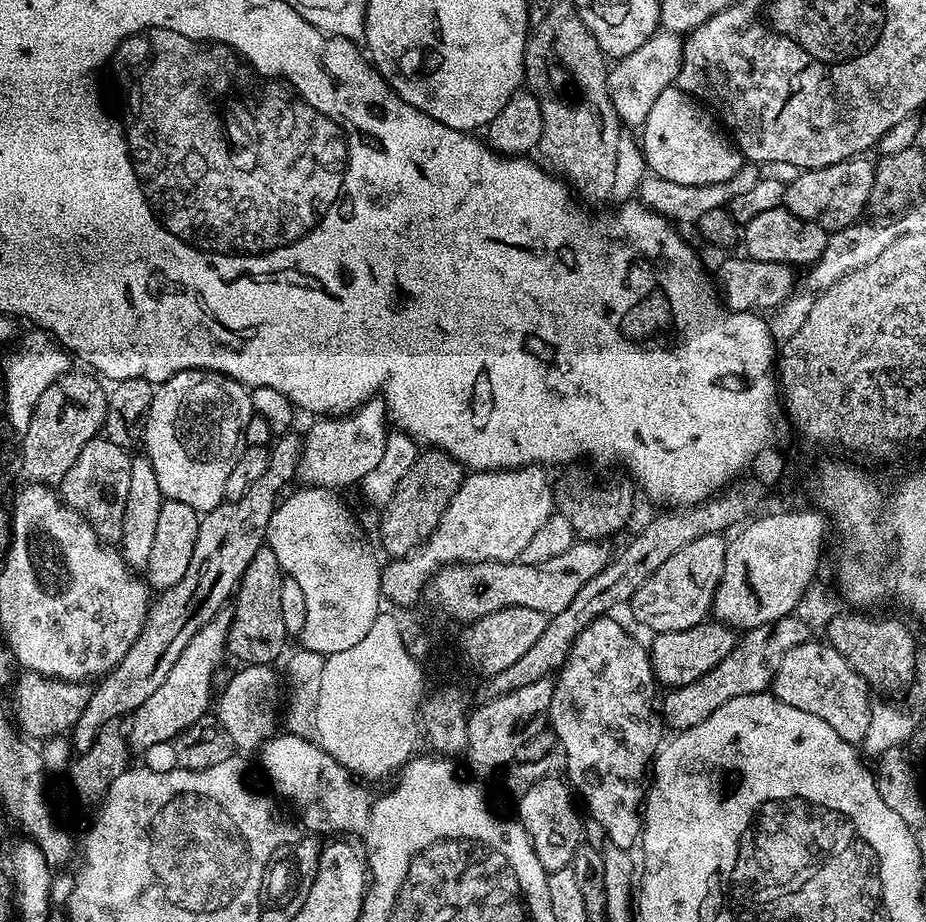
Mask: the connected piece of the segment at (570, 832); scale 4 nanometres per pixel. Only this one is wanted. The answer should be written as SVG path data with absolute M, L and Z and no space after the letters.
M555 774L546 775L538 782L534 782L534 786L526 790L526 794L518 797L519 823L523 824L534 846L534 854L538 854L538 862L542 862L544 871L547 873L569 867L582 842L581 809L574 799L573 789L561 777L560 780Z

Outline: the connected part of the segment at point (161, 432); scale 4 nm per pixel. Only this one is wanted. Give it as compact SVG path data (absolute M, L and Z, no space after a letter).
M205 368L176 372L174 378L155 385L155 390L144 423L143 455L147 456L150 466L154 466L154 475L165 500L186 502L186 506L201 514L210 512L225 501L226 477L234 470L234 462L242 451L244 422L252 407L250 391L229 376Z

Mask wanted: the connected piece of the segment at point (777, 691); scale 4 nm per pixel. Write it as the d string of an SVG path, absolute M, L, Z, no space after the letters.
M826 642L799 644L794 646L794 650L787 652L774 674L770 692L782 702L786 702L786 706L794 706L797 710L806 710L806 714L814 714L814 718L822 718L822 722L834 726L840 737L853 746L860 746L873 731L874 708L872 712L868 684L852 669L850 662L846 662L846 658L842 658L842 654L838 654L838 650L834 650Z

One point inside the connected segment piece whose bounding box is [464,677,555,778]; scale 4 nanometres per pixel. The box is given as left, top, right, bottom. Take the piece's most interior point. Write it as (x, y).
(496, 729)

